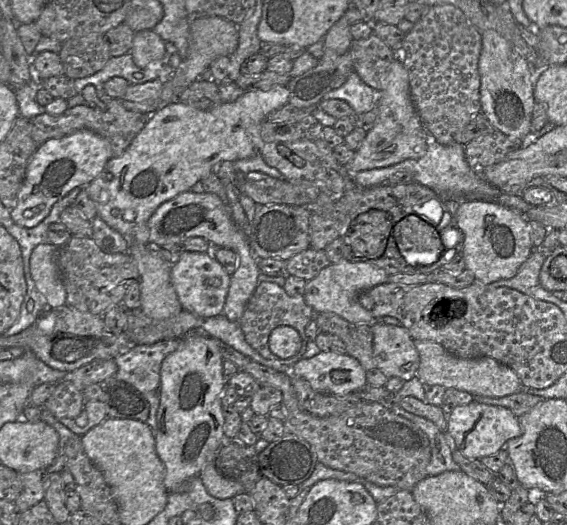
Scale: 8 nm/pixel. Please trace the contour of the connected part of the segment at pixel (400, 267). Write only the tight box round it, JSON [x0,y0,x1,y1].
[349,235,453,275]

